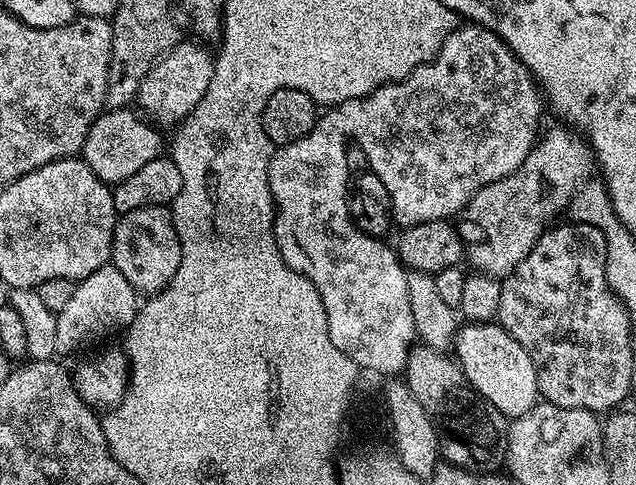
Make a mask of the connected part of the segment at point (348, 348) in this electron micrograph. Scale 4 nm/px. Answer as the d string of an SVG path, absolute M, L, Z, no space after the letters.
M459 25L443 41L439 53L430 63L425 63L421 67L416 67L412 73L398 83L389 83L386 87L381 87L377 91L372 91L370 95L364 95L362 99L349 99L346 103L333 105L328 108L329 111L320 116L317 124L309 130L307 135L299 137L295 141L278 146L272 152L269 160L269 184L273 194L273 205L276 211L273 217L273 236L277 242L279 253L295 273L303 273L319 289L319 297L323 297L323 309L327 313L327 325L331 333L331 341L351 361L356 363L358 368L369 371L378 371L384 377L393 377L398 373L404 372L405 362L409 356L409 350L415 345L417 339L417 330L415 329L415 317L411 317L411 297L407 297L407 271L400 259L397 258L397 252L392 246L389 247L380 238L363 233L355 225L353 214L349 211L349 192L351 190L351 173L347 169L347 153L345 148L348 143L354 147L363 149L367 153L372 174L387 185L387 193L391 197L393 206L393 218L398 224L410 227L411 225L423 225L423 221L435 221L436 219L452 220L454 216L462 211L491 181L499 181L507 177L527 157L527 153L532 149L535 140L538 138L539 130L537 126L541 123L541 107L543 111L543 96L538 88L536 79L529 70L522 65L519 57L511 48L502 41L495 33L476 25Z

